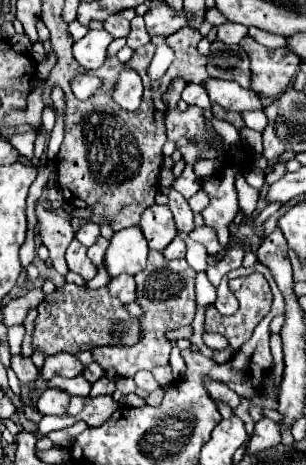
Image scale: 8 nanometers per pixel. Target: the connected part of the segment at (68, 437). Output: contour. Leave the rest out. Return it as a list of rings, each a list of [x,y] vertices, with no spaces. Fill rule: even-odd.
[[[76,421],[72,427],[66,427],[66,429],[48,433],[48,437],[50,437],[50,441],[52,441],[56,447],[70,447],[70,445],[74,443],[74,439],[76,439],[84,429],[88,429],[88,425],[86,425],[84,421]]]

